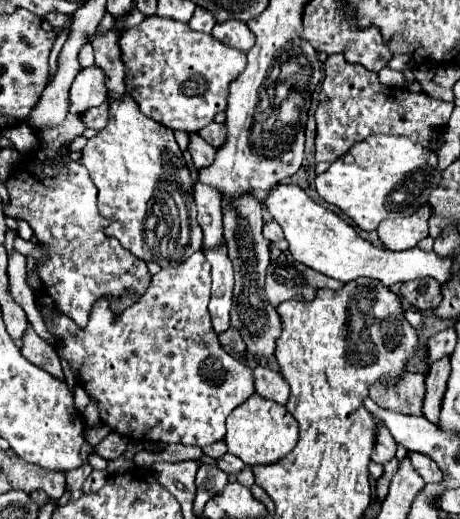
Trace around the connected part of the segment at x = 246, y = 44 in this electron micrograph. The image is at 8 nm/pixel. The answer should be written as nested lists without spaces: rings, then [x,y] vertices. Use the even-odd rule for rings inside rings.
[[[228,20],[228,22],[216,24],[212,30],[212,36],[222,44],[240,52],[248,52],[254,46],[254,34],[240,20]]]

